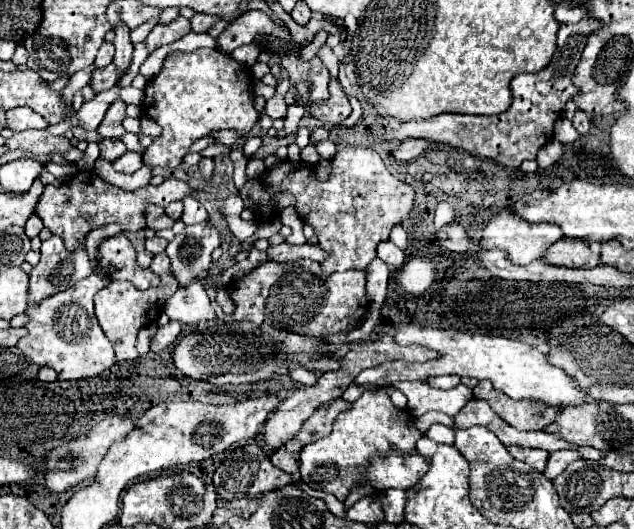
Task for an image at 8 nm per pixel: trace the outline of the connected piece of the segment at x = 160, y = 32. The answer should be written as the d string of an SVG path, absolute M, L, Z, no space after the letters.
M178 16L176 20L168 22L168 24L158 24L154 26L154 30L148 34L148 50L156 50L158 46L164 46L164 44L170 44L178 38L182 38L184 34L190 32L190 20L188 18L182 18Z

